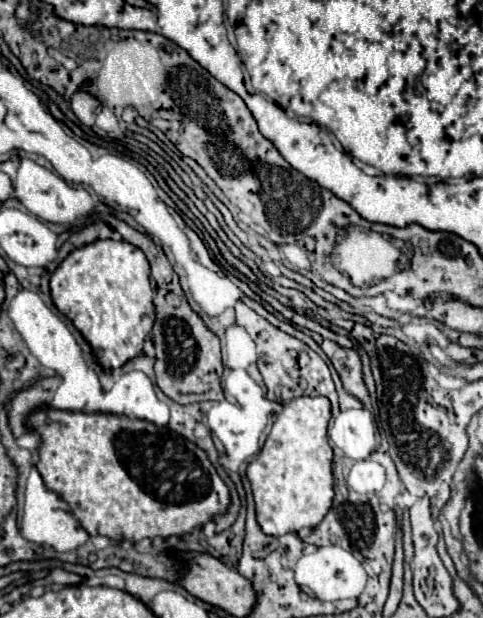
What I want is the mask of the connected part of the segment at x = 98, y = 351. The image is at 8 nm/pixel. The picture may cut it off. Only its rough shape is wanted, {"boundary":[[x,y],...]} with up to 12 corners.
{"boundary":[[75,248],[51,276],[59,312],[103,368],[143,352],[155,306],[145,254]]}

